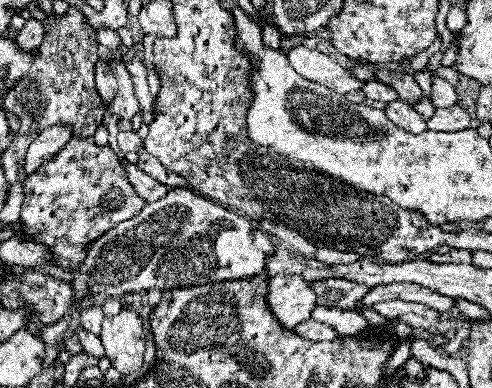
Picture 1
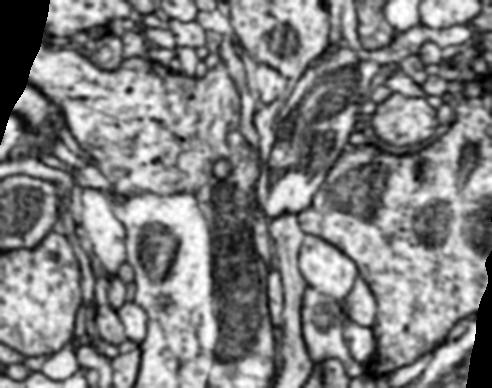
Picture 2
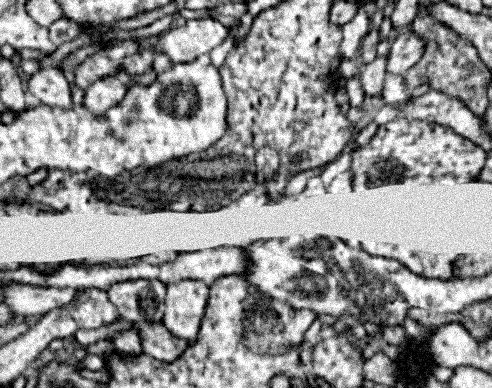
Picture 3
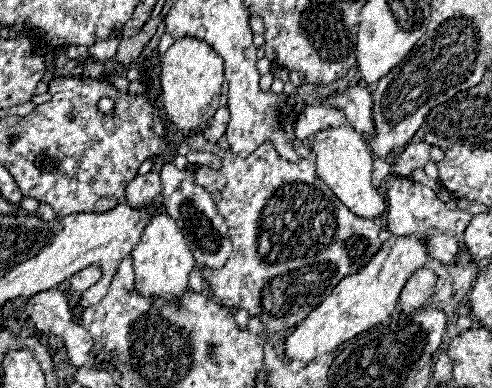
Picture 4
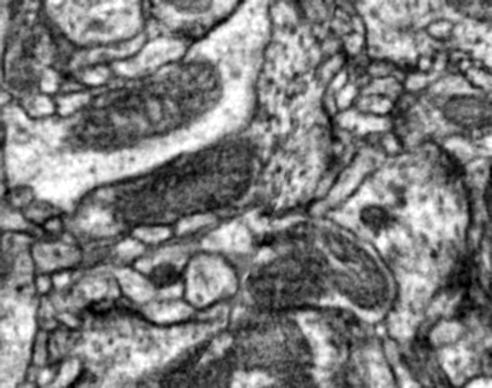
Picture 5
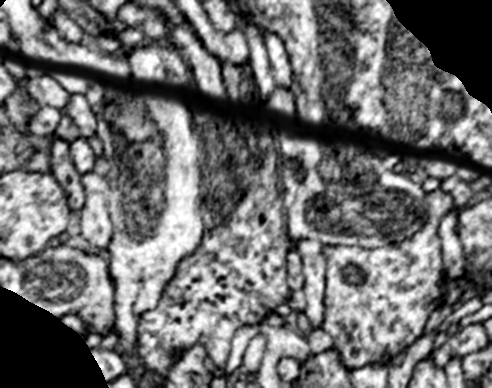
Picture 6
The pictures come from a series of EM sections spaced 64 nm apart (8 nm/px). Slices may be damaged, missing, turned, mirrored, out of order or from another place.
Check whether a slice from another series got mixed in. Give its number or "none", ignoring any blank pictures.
4

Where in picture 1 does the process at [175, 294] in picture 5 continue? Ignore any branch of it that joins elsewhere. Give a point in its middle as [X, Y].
[350, 324]

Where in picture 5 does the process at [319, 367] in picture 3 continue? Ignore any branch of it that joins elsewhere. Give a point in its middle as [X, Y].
[380, 382]

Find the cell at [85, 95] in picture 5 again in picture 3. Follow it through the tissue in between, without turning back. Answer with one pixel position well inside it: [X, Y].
[102, 94]

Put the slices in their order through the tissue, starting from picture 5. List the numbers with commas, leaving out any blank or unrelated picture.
5, 6, 1, 2, 3

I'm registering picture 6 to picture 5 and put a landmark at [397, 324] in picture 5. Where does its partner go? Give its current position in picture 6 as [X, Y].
[436, 201]

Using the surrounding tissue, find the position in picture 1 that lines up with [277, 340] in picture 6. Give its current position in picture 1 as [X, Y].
[130, 106]

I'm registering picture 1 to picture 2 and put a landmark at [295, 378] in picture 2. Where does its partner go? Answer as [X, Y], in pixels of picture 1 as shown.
[394, 276]

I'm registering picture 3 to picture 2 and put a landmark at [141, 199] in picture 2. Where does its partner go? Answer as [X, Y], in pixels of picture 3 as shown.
[224, 76]

